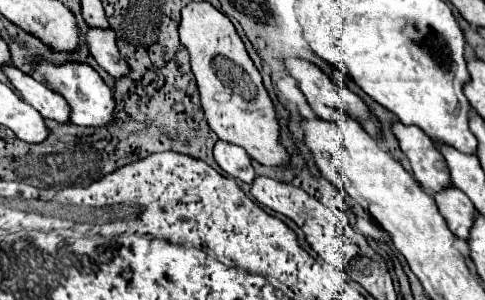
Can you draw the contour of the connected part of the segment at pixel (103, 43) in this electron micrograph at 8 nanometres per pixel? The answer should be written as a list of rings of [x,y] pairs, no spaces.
[[[90,26],[84,34],[86,40],[86,48],[92,54],[92,58],[98,62],[100,68],[104,68],[110,76],[118,78],[124,76],[128,72],[126,62],[118,56],[118,48],[116,48],[116,36],[114,30],[108,28],[94,28]]]

